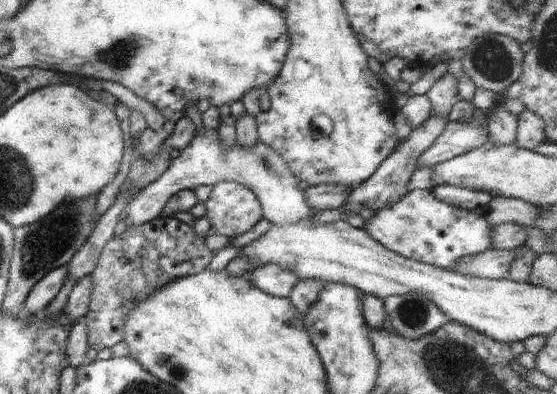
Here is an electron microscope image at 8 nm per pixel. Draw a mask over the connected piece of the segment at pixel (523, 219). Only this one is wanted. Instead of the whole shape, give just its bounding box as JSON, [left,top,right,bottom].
[484,196,539,227]

